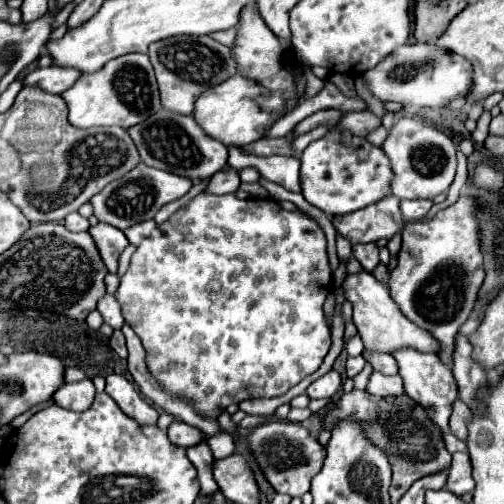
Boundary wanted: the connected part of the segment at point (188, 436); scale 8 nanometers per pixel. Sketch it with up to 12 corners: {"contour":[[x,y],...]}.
{"contour":[[173,420],[167,436],[173,444],[189,448],[203,440],[199,428]]}

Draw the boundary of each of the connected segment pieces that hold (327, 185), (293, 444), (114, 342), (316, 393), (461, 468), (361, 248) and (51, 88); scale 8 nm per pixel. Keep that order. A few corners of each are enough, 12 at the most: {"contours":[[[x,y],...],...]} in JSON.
{"contours":[[[331,128],[301,154],[301,188],[325,214],[391,192],[379,146]],[[301,424],[257,426],[245,442],[271,486],[309,492],[325,448]],[[111,336],[111,348],[119,354],[119,358],[127,358],[125,336]],[[329,370],[309,388],[309,398],[331,398],[341,386],[341,374]],[[455,452],[445,488],[457,496],[473,492],[471,460]],[[355,244],[353,256],[367,272],[379,266],[375,244]],[[63,66],[37,68],[23,84],[41,84],[45,92],[63,94],[81,72]]]}

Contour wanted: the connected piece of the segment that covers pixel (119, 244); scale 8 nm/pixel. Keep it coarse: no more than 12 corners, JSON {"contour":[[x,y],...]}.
{"contour":[[105,222],[89,228],[107,270],[115,274],[125,234]]}

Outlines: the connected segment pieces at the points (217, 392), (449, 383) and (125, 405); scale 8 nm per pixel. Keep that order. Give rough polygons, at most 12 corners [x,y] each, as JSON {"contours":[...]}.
{"contours":[[[195,196],[115,298],[167,392],[285,394],[331,346],[327,240]],[[395,350],[405,394],[449,430],[457,398],[437,354]],[[119,374],[107,376],[105,392],[139,424],[159,414],[137,388]]]}

